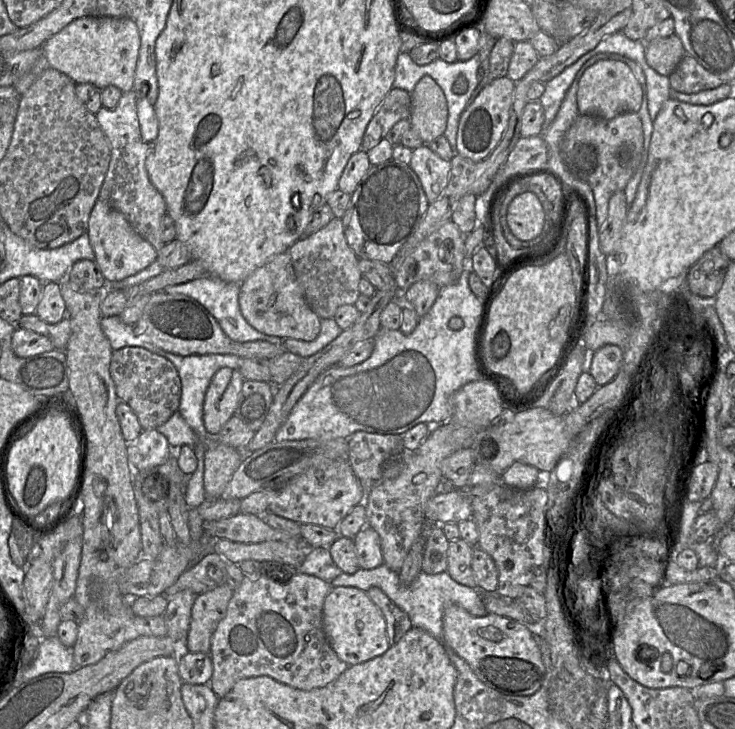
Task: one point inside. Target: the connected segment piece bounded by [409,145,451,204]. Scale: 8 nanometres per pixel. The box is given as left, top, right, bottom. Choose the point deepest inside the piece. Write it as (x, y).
(433, 172)

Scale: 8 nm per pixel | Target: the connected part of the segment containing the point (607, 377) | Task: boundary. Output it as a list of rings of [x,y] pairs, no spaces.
[[[609,344],[590,354],[586,370],[590,372],[598,386],[604,386],[618,374],[622,362],[623,350]]]

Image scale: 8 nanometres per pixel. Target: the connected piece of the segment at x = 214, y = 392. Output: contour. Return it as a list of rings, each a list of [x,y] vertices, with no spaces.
[[[228,367],[220,368],[212,377],[205,394],[203,405],[203,420],[206,431],[211,436],[217,436],[225,423],[235,415],[244,378],[239,370]]]

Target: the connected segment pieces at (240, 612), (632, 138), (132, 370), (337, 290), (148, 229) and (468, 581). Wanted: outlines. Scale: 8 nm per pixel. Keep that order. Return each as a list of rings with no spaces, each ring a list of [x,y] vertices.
[[[293,572],[290,578],[279,579],[263,575],[251,580],[244,575],[241,584],[233,591],[223,619],[211,637],[209,655],[213,674],[209,686],[219,698],[224,697],[241,679],[269,676],[290,687],[310,691],[321,688],[337,679],[349,666],[330,646],[323,628],[324,600],[332,585],[316,576]]]
[[[624,112],[613,119],[579,114],[563,135],[560,156],[567,170],[578,180],[587,183],[593,191],[596,204],[598,228],[608,217],[609,200],[619,191],[624,191],[628,182],[638,169],[644,149],[644,135],[638,113]]]
[[[125,346],[113,351],[110,374],[119,400],[130,406],[143,430],[157,428],[178,410],[182,385],[177,369],[168,359],[142,347]]]
[[[334,217],[325,227],[308,236],[299,239],[288,250],[291,256],[297,280],[303,290],[305,299],[310,308],[321,318],[333,318],[338,307],[343,305],[354,305],[360,296],[359,283],[363,277],[358,267],[359,258],[349,247],[342,219]]]
[[[132,89],[122,93],[115,108],[102,107],[95,116],[111,147],[111,160],[98,199],[122,213],[134,229],[159,251],[165,245],[161,238],[161,220],[167,214],[167,208],[164,197],[151,183],[146,169],[147,154],[159,130],[154,107]]]
[[[462,538],[449,541],[447,551],[447,572],[457,583],[477,588],[477,583],[472,571],[473,547]]]

